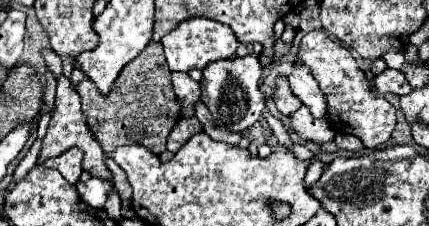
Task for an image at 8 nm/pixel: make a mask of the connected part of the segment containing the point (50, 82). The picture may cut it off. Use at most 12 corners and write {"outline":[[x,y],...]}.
{"outline":[[46,71],[44,113],[54,109],[56,79]]}

